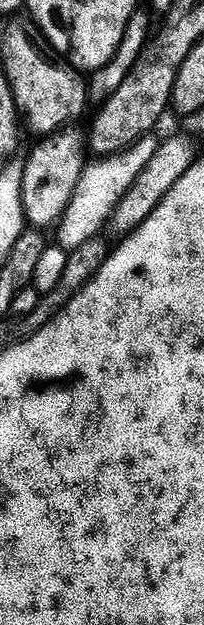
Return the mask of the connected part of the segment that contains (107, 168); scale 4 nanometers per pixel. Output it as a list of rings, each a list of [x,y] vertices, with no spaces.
[[[148,134],[135,141],[128,149],[111,156],[101,157],[93,161],[92,166],[88,168],[86,166],[81,171],[71,202],[57,227],[59,247],[67,252],[73,252],[87,245],[100,234],[98,232],[109,223],[117,205],[132,189],[158,153],[160,142],[155,138],[155,135]]]

